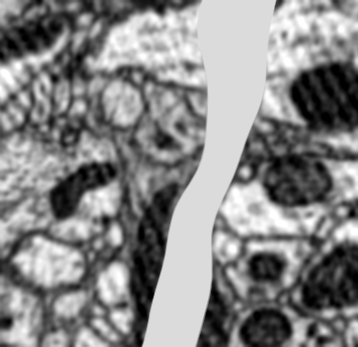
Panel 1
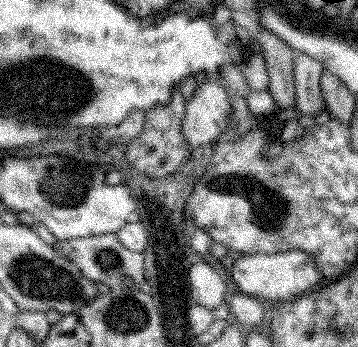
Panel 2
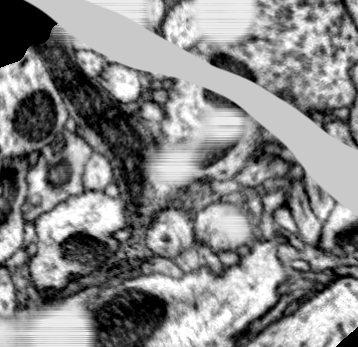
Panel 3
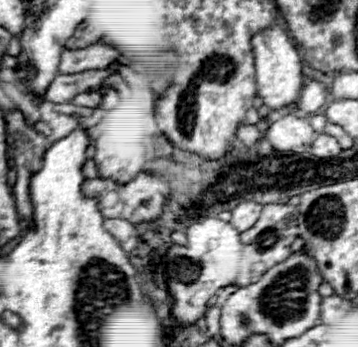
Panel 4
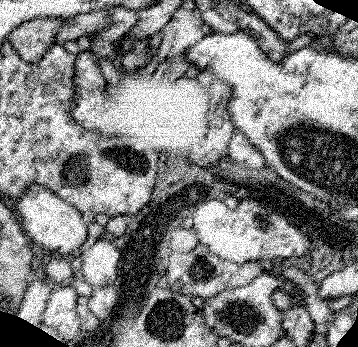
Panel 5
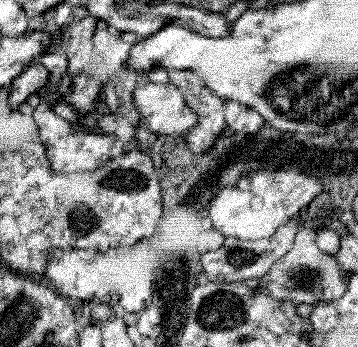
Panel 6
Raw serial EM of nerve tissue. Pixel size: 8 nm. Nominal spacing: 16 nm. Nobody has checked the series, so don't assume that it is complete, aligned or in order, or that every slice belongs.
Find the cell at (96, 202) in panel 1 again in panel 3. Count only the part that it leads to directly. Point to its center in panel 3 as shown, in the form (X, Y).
(284, 59)

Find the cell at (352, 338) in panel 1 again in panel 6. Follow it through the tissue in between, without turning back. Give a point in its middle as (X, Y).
(324, 318)

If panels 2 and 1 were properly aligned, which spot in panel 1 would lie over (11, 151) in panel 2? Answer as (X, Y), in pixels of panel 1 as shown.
(357, 155)

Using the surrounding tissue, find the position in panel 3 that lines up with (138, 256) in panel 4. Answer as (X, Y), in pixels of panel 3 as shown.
(132, 270)

